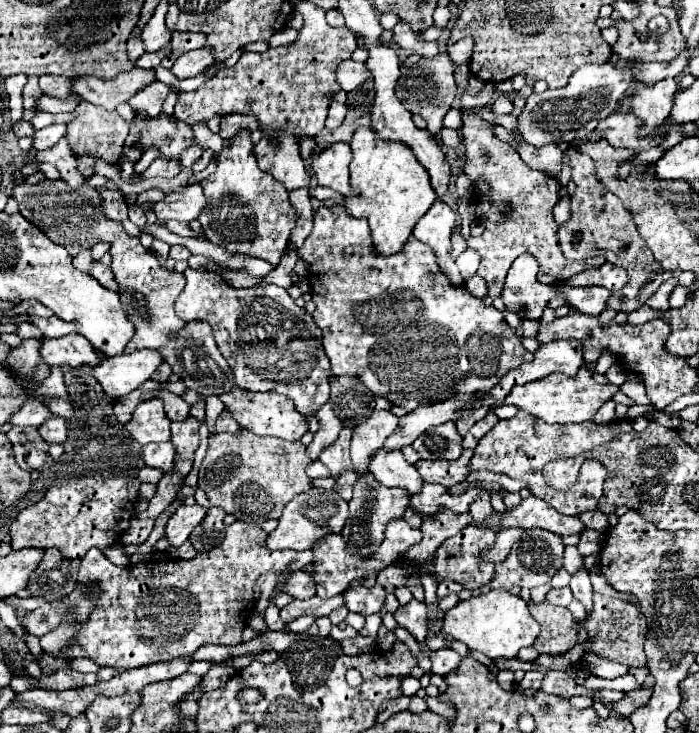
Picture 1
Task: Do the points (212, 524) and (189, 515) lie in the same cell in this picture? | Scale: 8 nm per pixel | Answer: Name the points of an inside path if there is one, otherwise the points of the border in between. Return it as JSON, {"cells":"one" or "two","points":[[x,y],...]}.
{"cells":"two","points":[[188,540],[190,534],[192,533],[192,530],[196,528],[196,526],[198,526],[198,524],[203,520],[203,517],[206,515],[207,510]]}

